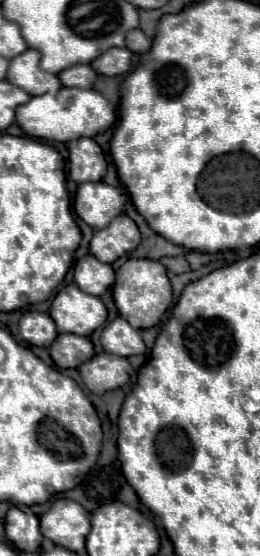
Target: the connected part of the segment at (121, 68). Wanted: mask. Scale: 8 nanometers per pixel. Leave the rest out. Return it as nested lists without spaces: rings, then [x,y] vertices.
[[[110,48],[92,62],[92,68],[104,76],[118,76],[130,70],[132,52],[128,48]]]

